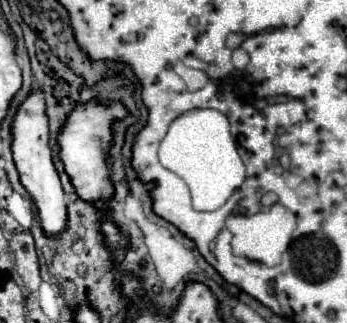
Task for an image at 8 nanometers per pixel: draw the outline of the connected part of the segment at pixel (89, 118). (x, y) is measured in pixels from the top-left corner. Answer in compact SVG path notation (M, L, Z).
M89 102L85 106L75 106L59 136L59 154L77 194L83 200L93 202L97 208L101 208L103 202L113 196L113 184L109 180L109 166L105 162L105 156L107 148L111 146L111 122L123 118L125 114L127 110L123 104L101 106L97 102Z

